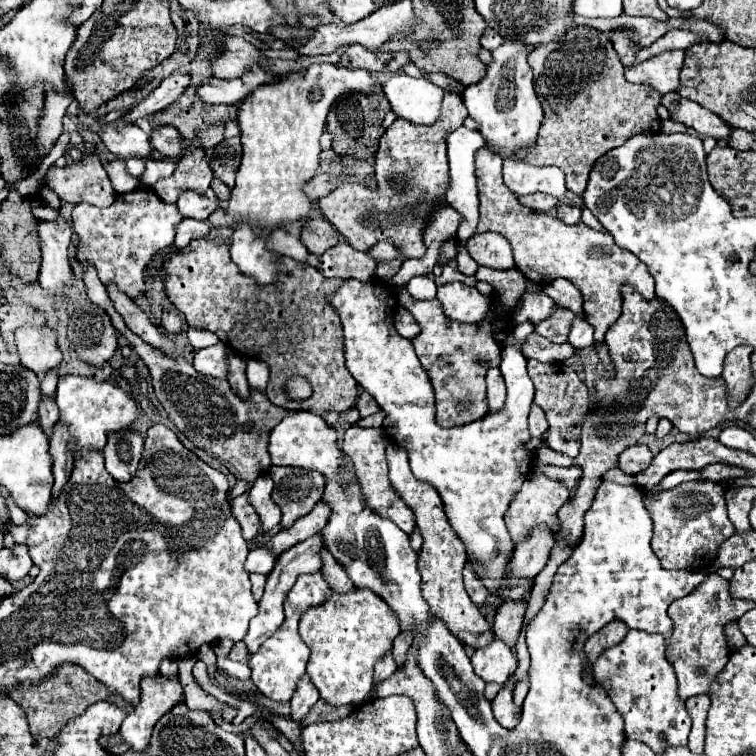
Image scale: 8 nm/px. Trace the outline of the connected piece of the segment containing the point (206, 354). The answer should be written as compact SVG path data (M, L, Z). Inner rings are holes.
M216 347L200 349L194 357L194 367L202 375L208 375L214 379L226 379L228 377L228 365L218 365L218 361L216 361Z

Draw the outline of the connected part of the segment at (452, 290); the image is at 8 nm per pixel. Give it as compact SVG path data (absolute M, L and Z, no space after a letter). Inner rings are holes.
M460 281L438 287L436 299L440 301L448 319L462 323L476 323L484 319L486 311L490 309L490 297L480 295L476 287L468 287Z

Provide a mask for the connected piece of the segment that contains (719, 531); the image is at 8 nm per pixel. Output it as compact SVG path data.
M712 481L680 483L674 489L660 493L646 493L644 503L652 513L654 537L652 549L662 561L664 569L688 569L704 571L714 565L720 545L734 533L728 521L724 487Z

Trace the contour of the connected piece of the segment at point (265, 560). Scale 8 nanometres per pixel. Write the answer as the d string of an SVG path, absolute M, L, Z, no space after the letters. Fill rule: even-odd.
M260 545L256 549L252 549L248 553L248 559L246 559L246 571L248 573L262 573L262 575L270 575L274 565L276 565L278 557L272 553L270 547L266 545Z

